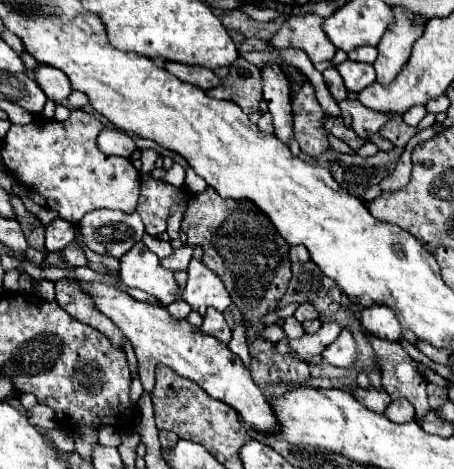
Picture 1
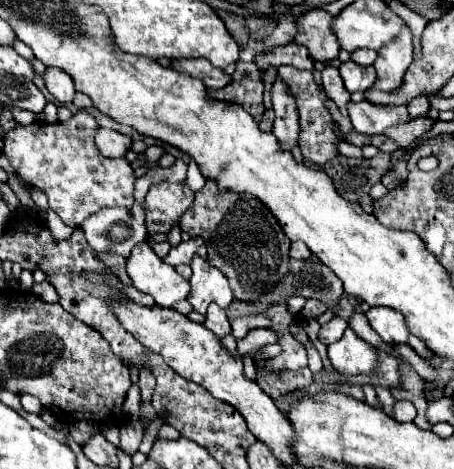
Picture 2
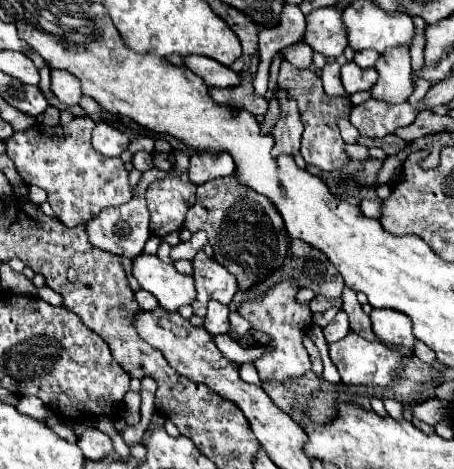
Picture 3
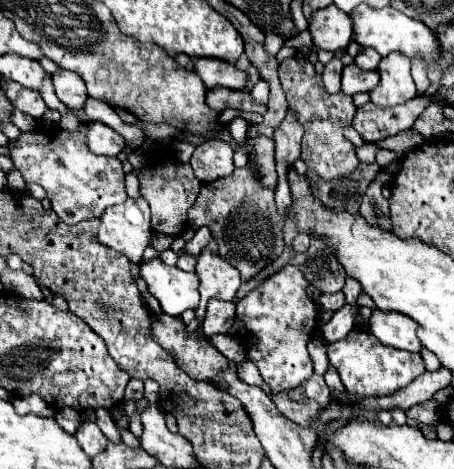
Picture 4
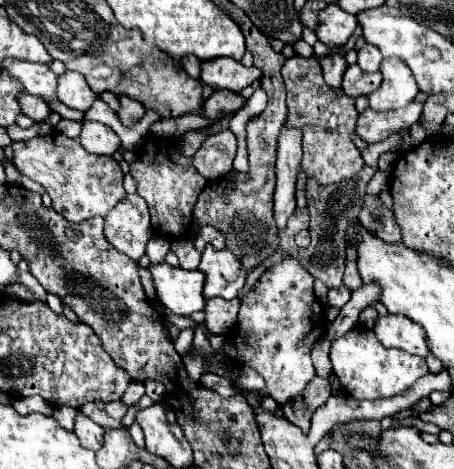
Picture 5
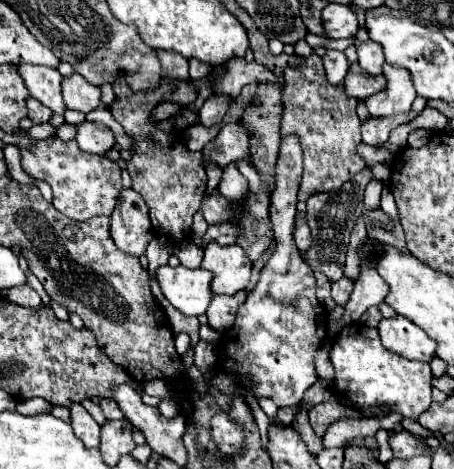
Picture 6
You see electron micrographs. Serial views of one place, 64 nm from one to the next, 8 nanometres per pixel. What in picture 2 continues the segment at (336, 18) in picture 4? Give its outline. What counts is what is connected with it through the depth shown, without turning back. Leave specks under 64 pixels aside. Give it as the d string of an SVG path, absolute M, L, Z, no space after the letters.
M320 8L304 12L298 18L298 36L294 42L304 44L314 60L328 62L338 58L340 44L332 32L332 20L334 16Z

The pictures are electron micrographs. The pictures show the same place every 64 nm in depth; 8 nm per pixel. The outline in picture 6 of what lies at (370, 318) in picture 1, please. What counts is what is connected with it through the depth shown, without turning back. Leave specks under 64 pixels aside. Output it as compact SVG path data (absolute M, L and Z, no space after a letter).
M404 316L382 318L378 324L378 332L382 344L388 350L408 360L432 362L432 358L436 358L436 342L428 338L422 328L418 328Z

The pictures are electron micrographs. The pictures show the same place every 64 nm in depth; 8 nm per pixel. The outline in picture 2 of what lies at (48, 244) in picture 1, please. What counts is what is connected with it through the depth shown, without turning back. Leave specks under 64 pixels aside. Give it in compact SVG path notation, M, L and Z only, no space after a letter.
M50 208L47 209L46 224L52 232L52 236L54 236L54 238L58 238L58 240L68 238L68 236L72 234L72 230L74 230L74 228L66 226L66 224L60 220L60 217Z

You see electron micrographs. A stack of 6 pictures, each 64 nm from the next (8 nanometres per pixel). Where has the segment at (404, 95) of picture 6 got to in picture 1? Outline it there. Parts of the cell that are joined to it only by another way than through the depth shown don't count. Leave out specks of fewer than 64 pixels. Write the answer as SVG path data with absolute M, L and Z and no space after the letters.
M394 6L392 8L396 24L384 34L384 38L378 44L378 58L374 62L378 82L390 84L398 72L404 68L404 64L410 60L412 44L422 36L424 28L412 24L408 18L408 10L404 14L404 8Z

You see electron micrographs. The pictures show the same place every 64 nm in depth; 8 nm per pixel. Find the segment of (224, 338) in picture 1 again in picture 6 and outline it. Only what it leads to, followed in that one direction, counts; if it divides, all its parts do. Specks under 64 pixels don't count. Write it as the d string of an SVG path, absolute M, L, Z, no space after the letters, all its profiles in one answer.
M240 290L240 292L232 294L232 296L214 296L212 304L210 304L208 312L206 312L210 328L214 328L216 332L228 330L232 326L232 322L234 322L238 306L246 300L246 296L248 296L246 290Z

